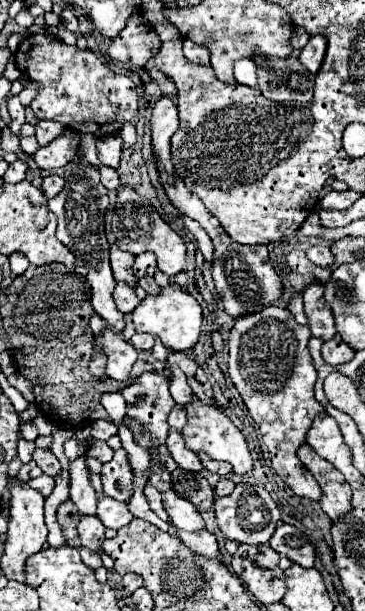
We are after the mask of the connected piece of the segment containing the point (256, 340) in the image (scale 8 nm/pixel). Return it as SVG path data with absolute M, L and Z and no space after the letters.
M269 305L259 313L237 317L229 337L229 377L263 435L275 473L295 495L319 501L323 495L319 483L297 457L297 449L305 445L313 419L325 413L325 407L321 407L313 397L317 371L307 349L309 339L309 329L299 325L283 307Z

